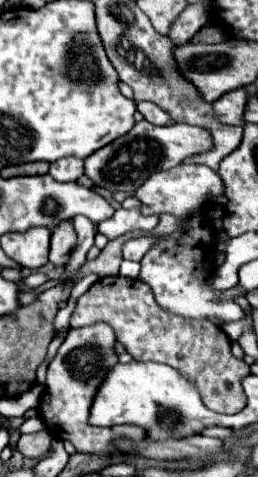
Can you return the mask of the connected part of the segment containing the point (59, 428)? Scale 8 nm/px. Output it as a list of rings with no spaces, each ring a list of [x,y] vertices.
[[[107,324],[69,330],[65,342],[61,344],[57,356],[53,358],[47,370],[47,388],[39,404],[41,420],[53,438],[69,440],[77,448],[77,452],[89,452],[89,454],[97,454],[103,450],[115,452],[111,442],[117,436],[127,436],[131,440],[143,438],[141,426],[123,424],[111,428],[97,428],[89,424],[89,408],[97,392],[97,386],[101,384],[105,374],[117,364],[117,354],[113,350],[113,344],[115,344],[115,334]]]

